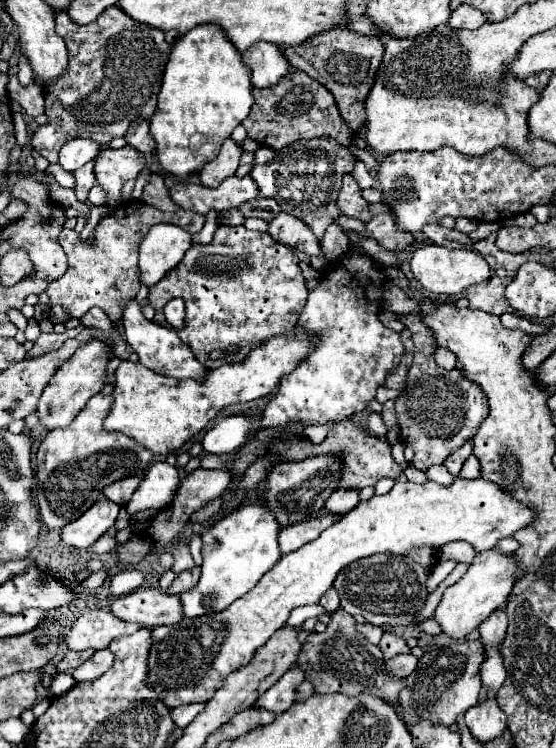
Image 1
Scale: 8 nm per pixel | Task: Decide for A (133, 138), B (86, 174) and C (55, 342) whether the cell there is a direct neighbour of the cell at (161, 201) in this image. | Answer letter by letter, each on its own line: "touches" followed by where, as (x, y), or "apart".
A: apart
B: apart
C: apart

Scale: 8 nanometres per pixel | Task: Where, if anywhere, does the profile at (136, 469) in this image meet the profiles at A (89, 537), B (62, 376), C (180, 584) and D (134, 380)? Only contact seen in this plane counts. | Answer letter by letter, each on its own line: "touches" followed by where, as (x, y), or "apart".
A: touches (82, 513)
B: touches (76, 413)
C: apart
D: touches (123, 432)

